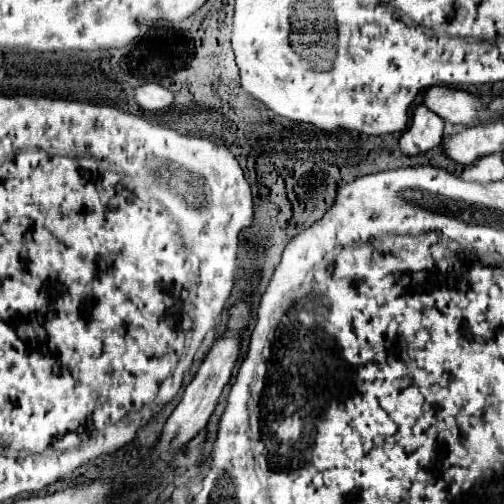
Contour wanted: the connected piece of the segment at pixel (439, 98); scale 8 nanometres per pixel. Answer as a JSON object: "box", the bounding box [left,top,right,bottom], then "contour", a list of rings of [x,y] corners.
{"box":[423,87,483,125],"contour":[[[429,87],[423,95],[423,103],[435,111],[441,119],[449,119],[453,125],[477,125],[477,109],[483,105],[477,97],[455,87]]]}

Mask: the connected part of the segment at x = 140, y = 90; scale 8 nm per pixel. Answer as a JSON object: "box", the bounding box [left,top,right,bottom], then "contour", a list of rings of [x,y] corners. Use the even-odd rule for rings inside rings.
{"box":[135,85,175,111],"contour":[[[143,85],[137,87],[135,101],[147,111],[161,111],[175,103],[175,95],[161,85]]]}

